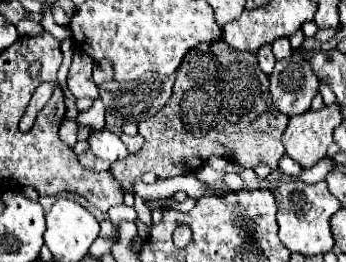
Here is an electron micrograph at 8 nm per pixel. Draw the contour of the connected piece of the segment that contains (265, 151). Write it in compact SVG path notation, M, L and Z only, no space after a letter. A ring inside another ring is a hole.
M224 40L202 42L188 50L176 70L174 92L168 102L140 100L138 79L110 80L98 88L100 100L106 106L106 120L134 122L146 140L138 152L110 164L110 172L124 190L130 190L144 172L154 172L158 178L172 178L196 170L198 162L204 164L212 154L226 154L228 160L240 166L268 166L272 170L276 170L278 162L286 156L282 126L288 126L288 122L278 118L280 110L272 104L268 76L258 68L258 60L252 52L234 50L226 46ZM262 118L270 120L262 122Z

